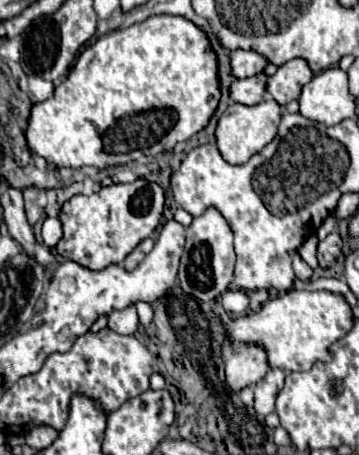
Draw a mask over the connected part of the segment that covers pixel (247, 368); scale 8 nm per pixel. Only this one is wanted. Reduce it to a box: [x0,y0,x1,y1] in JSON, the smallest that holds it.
[226,345,268,391]

